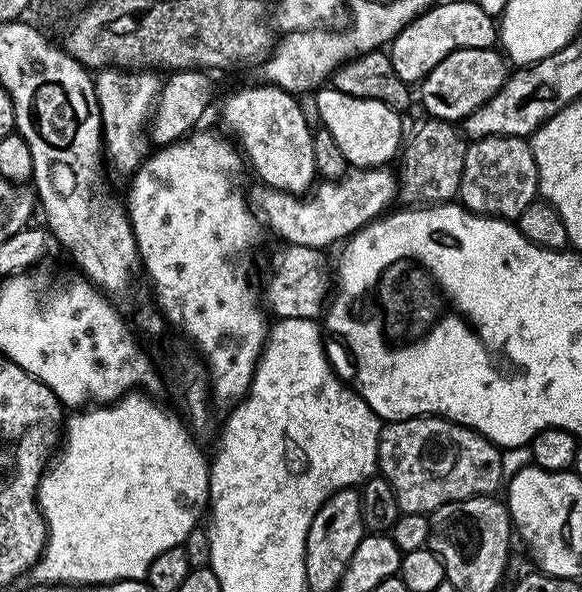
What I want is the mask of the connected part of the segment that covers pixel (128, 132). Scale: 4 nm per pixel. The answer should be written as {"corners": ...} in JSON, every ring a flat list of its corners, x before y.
{"corners":[[107,67,93,76,96,101,100,105,102,118,102,141,104,155,123,177,129,177,138,170,142,160,151,150,148,138,148,124,158,102,160,79,150,69,119,69]]}

